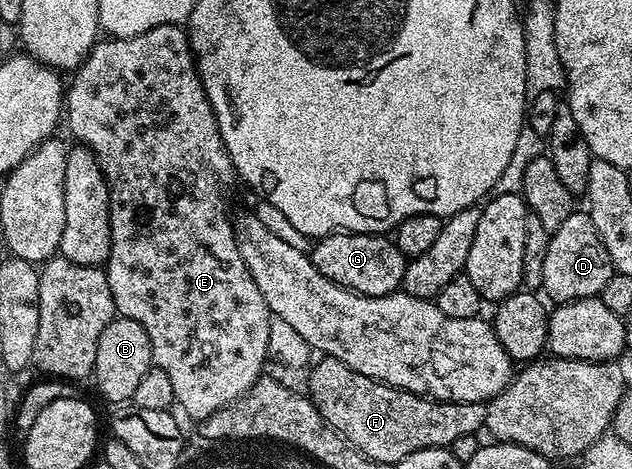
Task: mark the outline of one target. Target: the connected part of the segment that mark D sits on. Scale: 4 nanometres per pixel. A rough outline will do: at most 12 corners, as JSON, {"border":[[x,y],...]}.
{"border":[[588,212],[550,234],[551,302],[597,297],[615,270]]}

